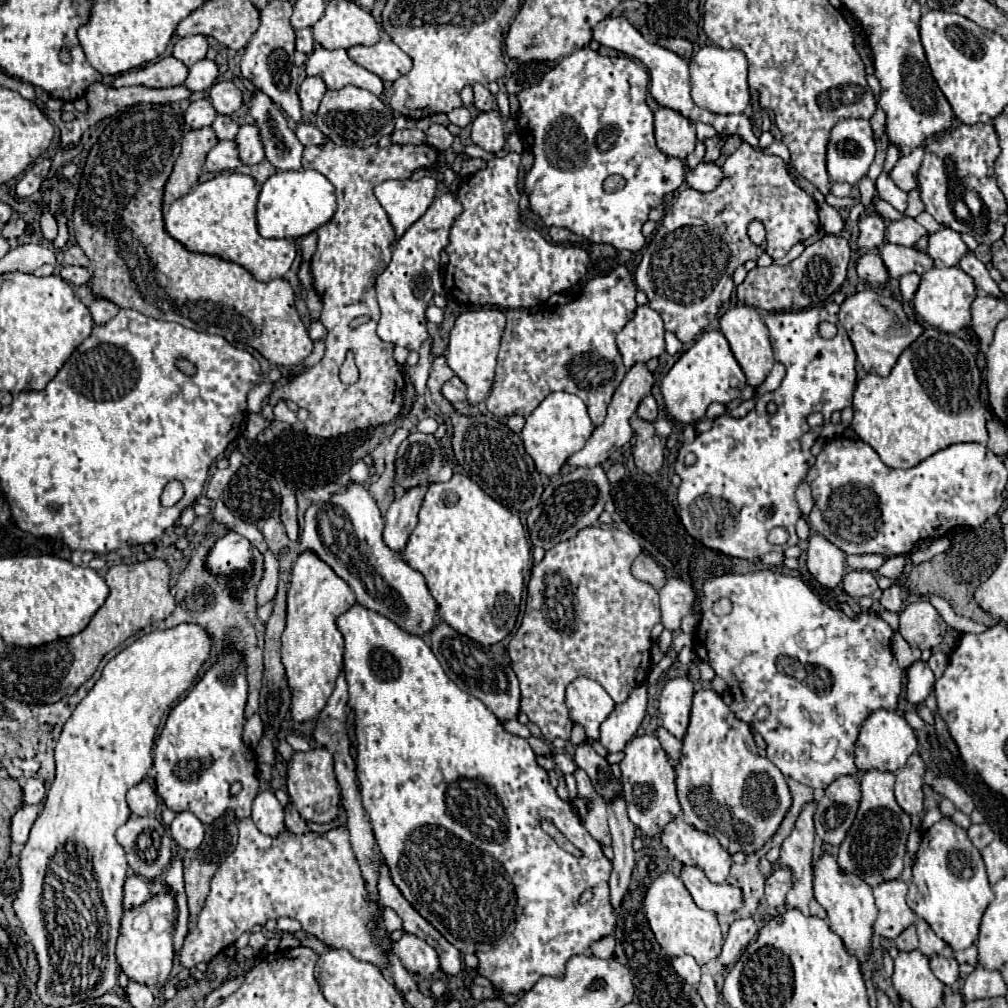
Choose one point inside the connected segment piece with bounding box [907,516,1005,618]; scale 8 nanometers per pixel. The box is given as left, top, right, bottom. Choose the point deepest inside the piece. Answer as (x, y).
(973, 555)

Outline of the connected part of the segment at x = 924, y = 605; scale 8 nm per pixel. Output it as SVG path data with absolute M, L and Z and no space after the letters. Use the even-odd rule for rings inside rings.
M929 600L909 604L899 616L899 632L911 648L927 650L937 646L943 640L945 630L945 620Z

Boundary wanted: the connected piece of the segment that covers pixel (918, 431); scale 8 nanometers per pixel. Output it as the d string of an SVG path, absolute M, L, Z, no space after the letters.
M925 326L923 334L899 356L891 374L881 378L877 374L865 374L853 394L853 422L855 434L867 442L889 468L913 468L931 454L957 444L957 442L987 442L985 406L979 400L981 372L975 364L975 356L967 344L947 332Z

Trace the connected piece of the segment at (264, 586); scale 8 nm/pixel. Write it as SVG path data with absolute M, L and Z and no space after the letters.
M265 552L263 554L263 562L265 562L265 570L263 570L263 578L257 586L257 606L267 604L269 600L273 600L275 590L277 590L277 576L279 576L279 564L277 564L277 556L273 556L273 552Z

